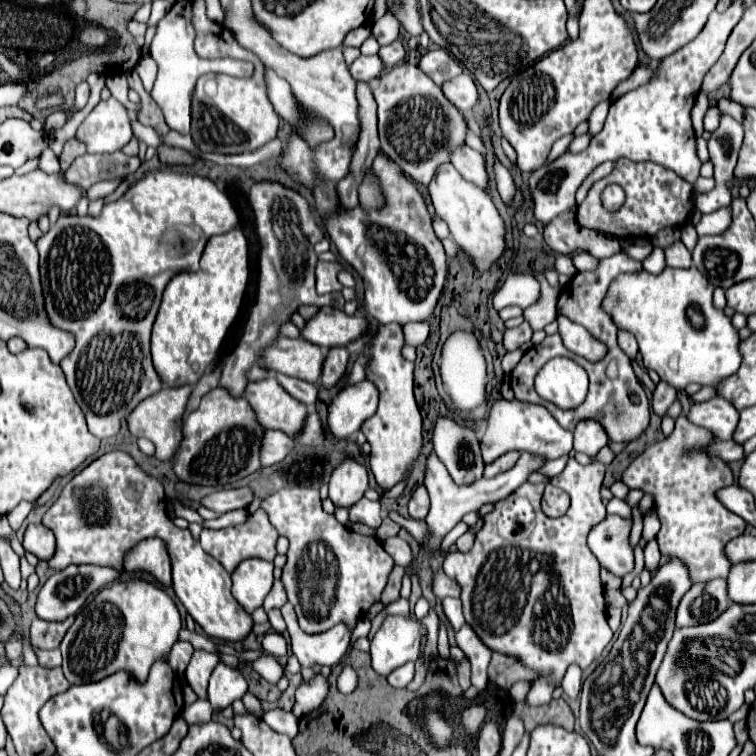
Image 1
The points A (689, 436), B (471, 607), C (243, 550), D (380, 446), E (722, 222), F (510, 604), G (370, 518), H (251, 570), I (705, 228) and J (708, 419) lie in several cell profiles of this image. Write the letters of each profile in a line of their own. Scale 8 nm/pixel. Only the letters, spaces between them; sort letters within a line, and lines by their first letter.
A
B F
C
D
E I
G
H
J

